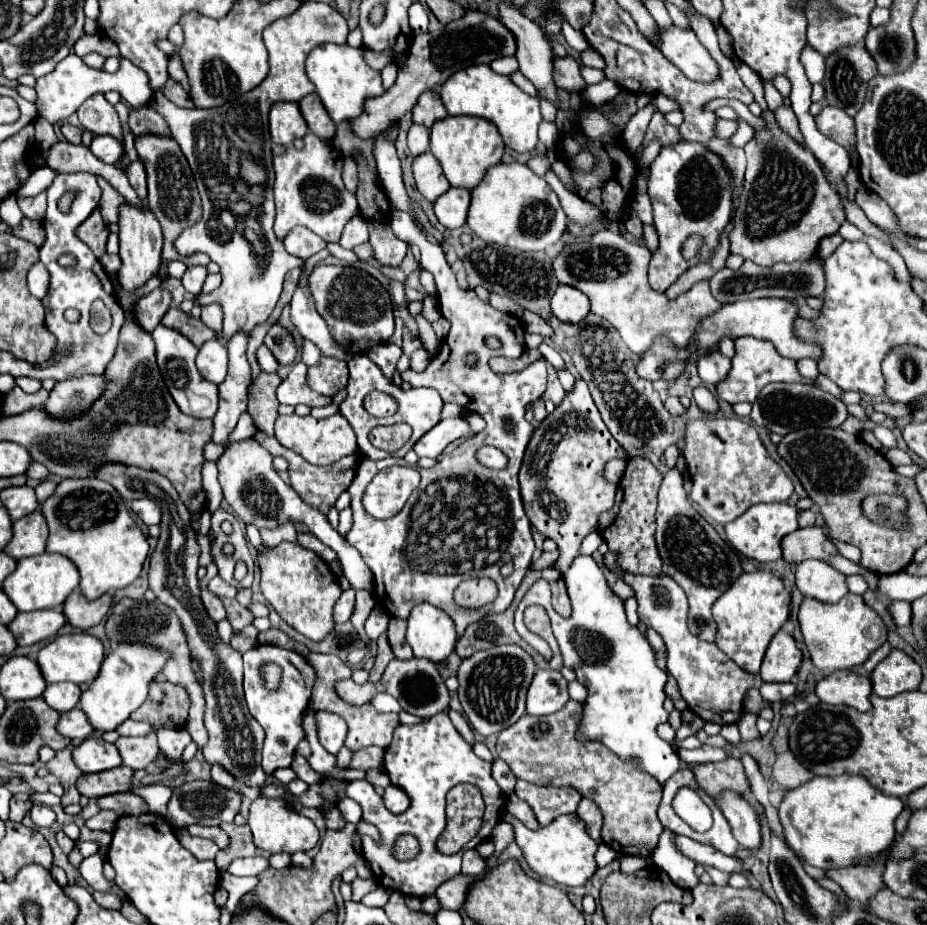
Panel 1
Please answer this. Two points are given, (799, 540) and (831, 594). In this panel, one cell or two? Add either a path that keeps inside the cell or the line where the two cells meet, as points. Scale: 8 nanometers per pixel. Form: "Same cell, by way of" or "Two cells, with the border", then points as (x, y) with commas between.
Two cells, with the border (796, 567), (798, 563), (806, 559), (819, 559), (820, 561), (827, 561), (832, 567), (835, 567), (840, 573), (847, 576)

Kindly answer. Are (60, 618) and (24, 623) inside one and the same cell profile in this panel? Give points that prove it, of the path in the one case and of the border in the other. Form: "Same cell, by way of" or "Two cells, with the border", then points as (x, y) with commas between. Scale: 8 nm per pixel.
Same cell, by way of (37, 624)

